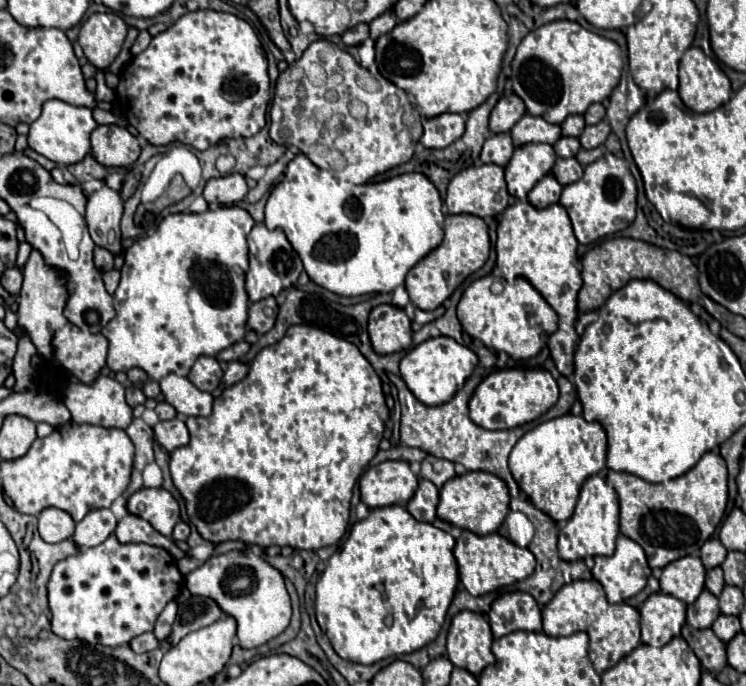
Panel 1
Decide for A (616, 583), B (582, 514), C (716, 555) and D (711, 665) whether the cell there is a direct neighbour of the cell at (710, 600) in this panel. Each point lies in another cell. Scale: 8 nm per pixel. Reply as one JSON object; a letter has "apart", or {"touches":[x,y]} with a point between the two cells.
{"A":"apart","B":"apart","C":"apart","D":{"touches":[697,627]}}

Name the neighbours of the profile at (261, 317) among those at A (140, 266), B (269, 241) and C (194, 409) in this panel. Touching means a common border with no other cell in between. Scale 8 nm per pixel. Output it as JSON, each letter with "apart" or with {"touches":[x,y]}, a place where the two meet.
{"A":{"touches":[247,314]},"B":{"touches":[263,299]},"C":"apart"}

